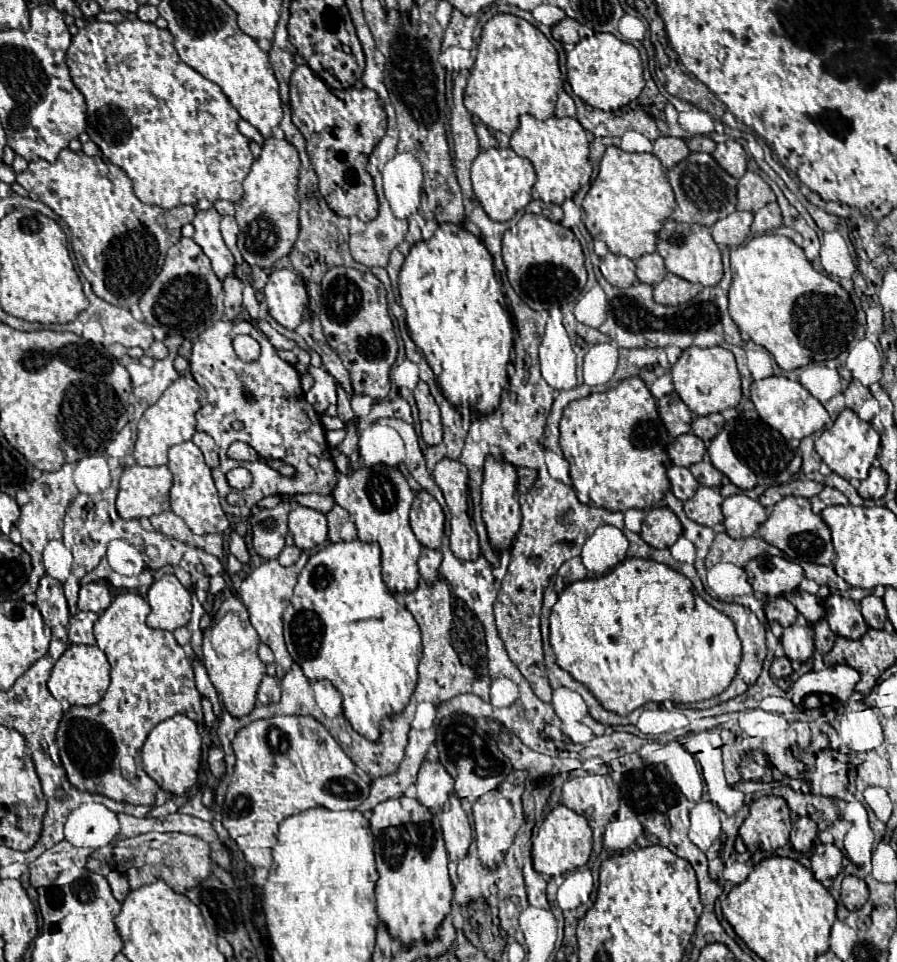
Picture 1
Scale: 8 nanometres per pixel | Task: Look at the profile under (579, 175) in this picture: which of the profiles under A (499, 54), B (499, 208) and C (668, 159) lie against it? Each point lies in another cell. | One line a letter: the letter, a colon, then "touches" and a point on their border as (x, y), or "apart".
A: touches (530, 115)
B: touches (530, 163)
C: apart

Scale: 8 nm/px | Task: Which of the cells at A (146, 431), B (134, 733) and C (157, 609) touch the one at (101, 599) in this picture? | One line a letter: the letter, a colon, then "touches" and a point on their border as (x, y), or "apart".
A: apart
B: touches (108, 606)
C: apart

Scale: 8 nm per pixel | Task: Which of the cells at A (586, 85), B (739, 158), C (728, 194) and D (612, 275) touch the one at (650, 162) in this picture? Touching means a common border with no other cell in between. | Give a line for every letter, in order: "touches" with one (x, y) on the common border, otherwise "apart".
A: apart
B: apart
C: touches (672, 191)
D: touches (621, 255)

